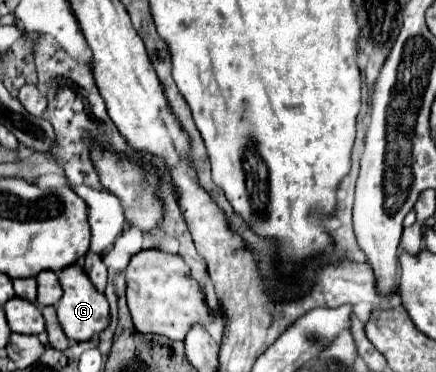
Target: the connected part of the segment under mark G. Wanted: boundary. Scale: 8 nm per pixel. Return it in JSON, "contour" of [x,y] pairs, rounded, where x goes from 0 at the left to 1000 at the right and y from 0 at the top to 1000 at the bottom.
{"contour":[[[179,712],[147,718],[133,745],[138,745],[138,766],[147,777],[142,804],[128,815],[138,874],[156,911],[206,917],[220,895],[229,895],[234,884],[248,879],[248,852],[252,852],[248,809],[243,809],[239,788],[220,788],[220,772],[211,766],[211,755],[202,755],[202,739]]]}

